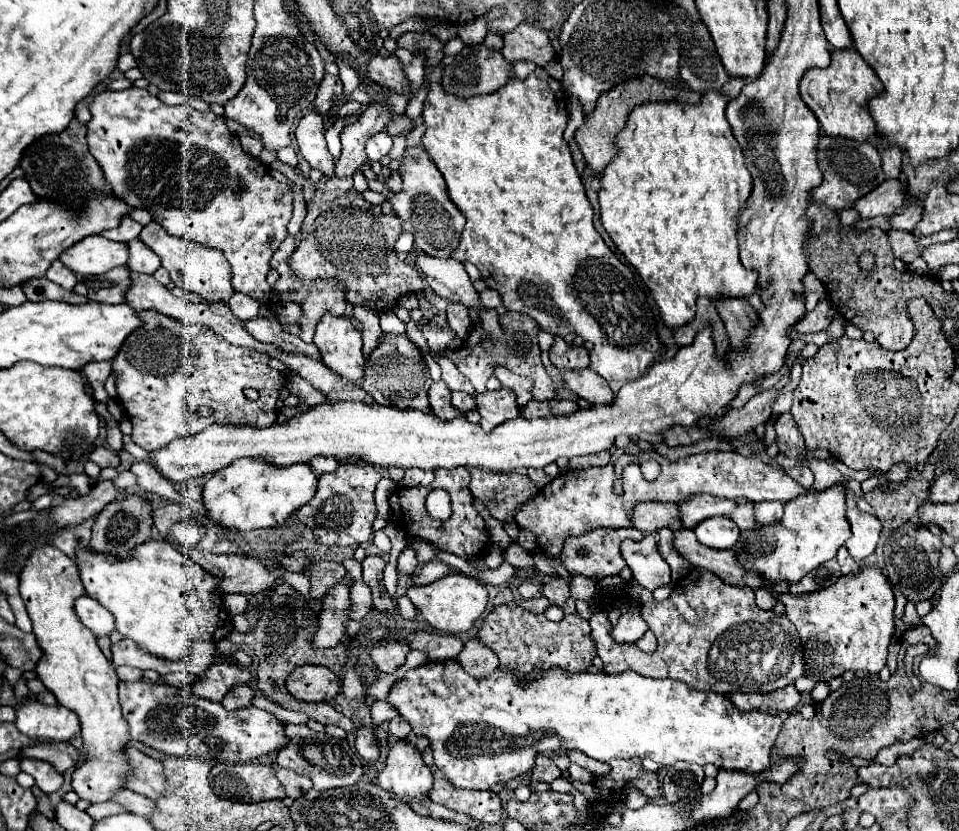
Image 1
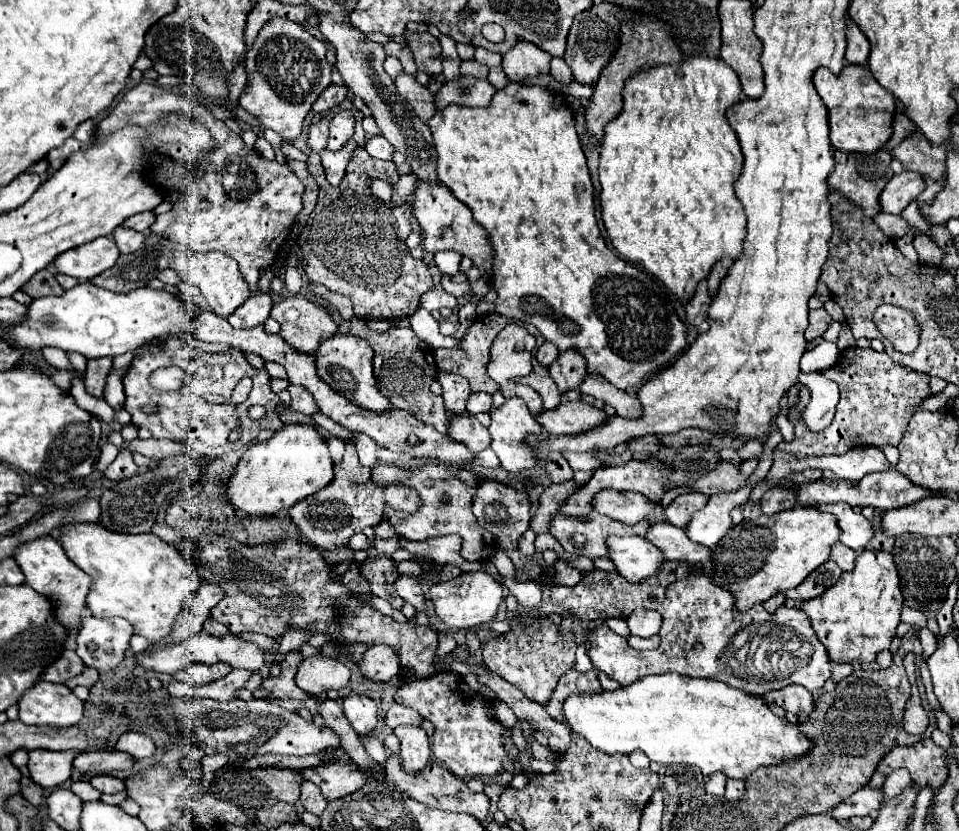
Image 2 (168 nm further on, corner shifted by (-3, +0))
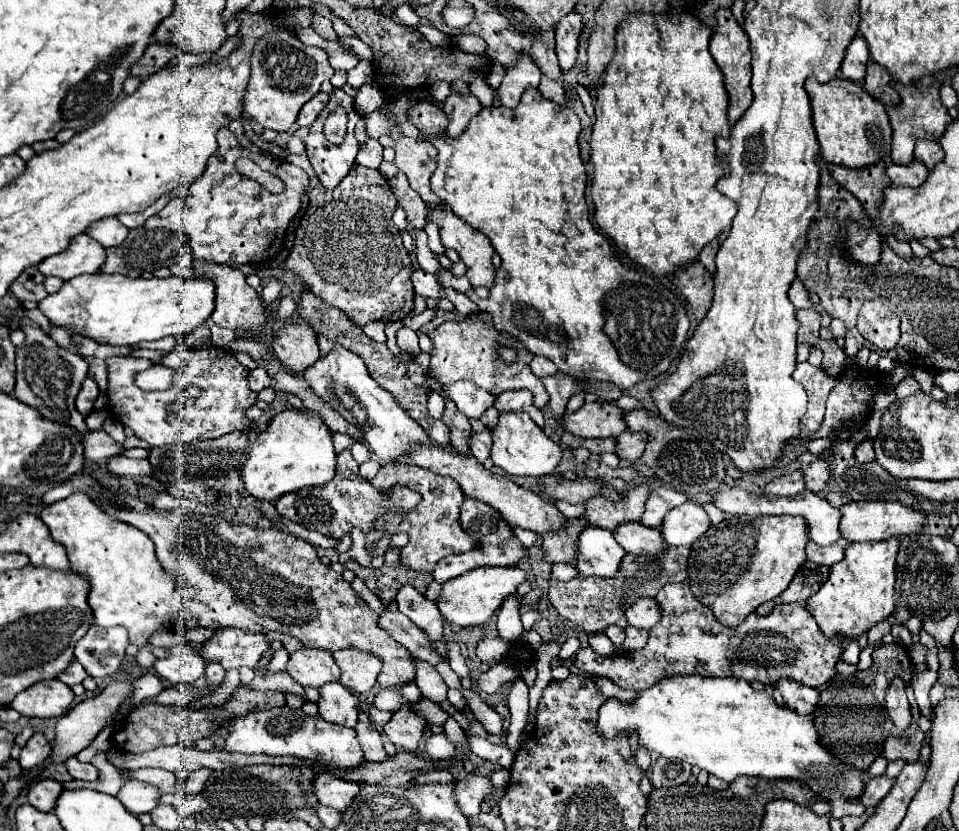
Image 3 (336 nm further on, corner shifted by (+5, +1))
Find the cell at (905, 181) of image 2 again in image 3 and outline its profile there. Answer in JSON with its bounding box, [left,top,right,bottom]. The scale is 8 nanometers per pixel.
[886,162,928,188]

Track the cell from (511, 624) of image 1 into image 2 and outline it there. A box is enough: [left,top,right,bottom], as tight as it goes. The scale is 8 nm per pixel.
[482,617,574,705]

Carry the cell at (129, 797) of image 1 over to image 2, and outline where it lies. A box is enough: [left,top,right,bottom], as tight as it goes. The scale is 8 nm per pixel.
[88,773,126,793]

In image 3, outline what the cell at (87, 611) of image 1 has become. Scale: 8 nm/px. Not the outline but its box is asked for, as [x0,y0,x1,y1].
[74,624,128,678]

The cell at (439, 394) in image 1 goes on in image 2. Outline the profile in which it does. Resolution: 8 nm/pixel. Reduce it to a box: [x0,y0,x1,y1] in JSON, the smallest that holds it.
[450,415,490,453]

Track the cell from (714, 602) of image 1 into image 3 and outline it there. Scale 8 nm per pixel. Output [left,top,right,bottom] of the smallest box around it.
[574,584,842,690]

